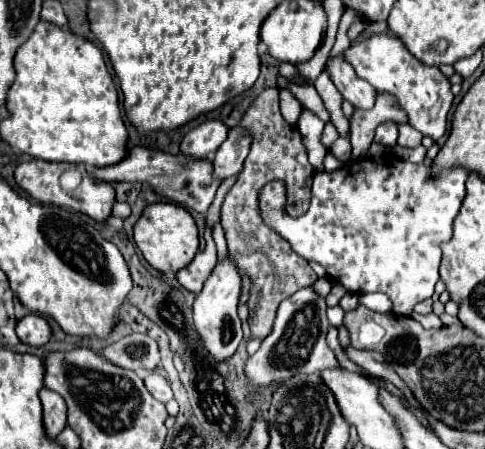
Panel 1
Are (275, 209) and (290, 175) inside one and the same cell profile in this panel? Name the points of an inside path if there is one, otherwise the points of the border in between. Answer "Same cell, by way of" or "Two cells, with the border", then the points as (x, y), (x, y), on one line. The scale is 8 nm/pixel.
Two cells, with the border (264, 187), (274, 180), (281, 180), (285, 184), (286, 189), (285, 211), (287, 215), (294, 217)

